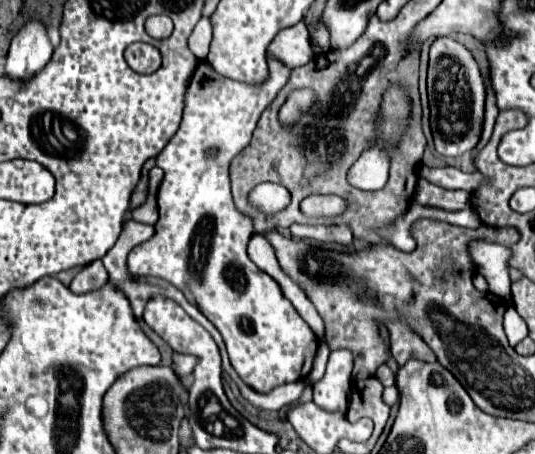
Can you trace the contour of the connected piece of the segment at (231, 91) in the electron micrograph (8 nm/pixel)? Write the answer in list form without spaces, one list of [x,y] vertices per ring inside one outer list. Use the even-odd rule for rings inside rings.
[[[275,56],[267,60],[271,76],[255,88],[223,78],[215,70],[211,70],[211,64],[207,64],[205,60],[197,64],[197,70],[185,92],[181,126],[167,142],[163,152],[157,156],[157,166],[163,168],[165,178],[157,194],[159,222],[155,224],[155,236],[145,244],[135,246],[127,258],[127,270],[131,276],[163,278],[199,306],[199,310],[221,332],[237,374],[257,392],[269,392],[275,386],[303,380],[311,372],[313,356],[319,346],[317,336],[297,314],[293,304],[285,298],[279,284],[275,284],[275,280],[271,280],[271,276],[267,276],[265,272],[259,272],[259,268],[255,268],[255,264],[247,256],[247,244],[253,236],[253,224],[235,208],[231,196],[229,164],[243,148],[247,148],[263,110],[271,106],[291,74],[291,68],[283,66]],[[211,148],[215,150],[215,156],[207,154]]]

